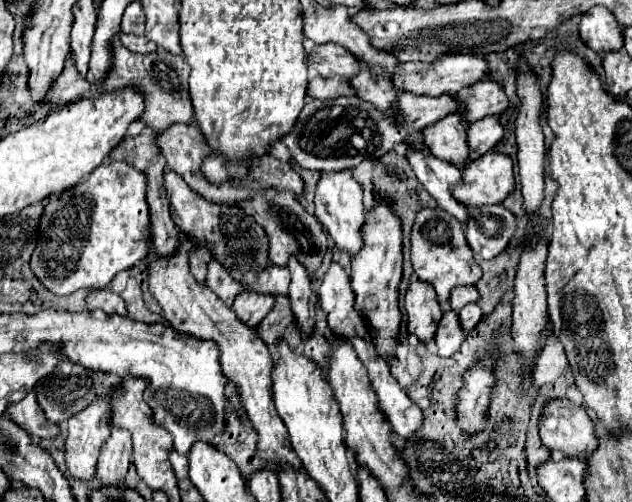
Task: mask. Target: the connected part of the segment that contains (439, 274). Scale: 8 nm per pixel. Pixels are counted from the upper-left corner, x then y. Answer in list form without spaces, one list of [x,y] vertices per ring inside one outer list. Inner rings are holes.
[[[425,208],[417,214],[413,232],[411,232],[411,264],[413,272],[421,282],[433,284],[437,292],[437,300],[445,304],[449,300],[451,288],[461,284],[473,284],[481,278],[481,268],[475,262],[473,252],[469,250],[463,234],[463,224],[447,214],[445,210],[437,208]]]

